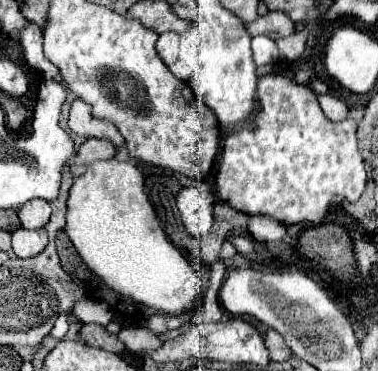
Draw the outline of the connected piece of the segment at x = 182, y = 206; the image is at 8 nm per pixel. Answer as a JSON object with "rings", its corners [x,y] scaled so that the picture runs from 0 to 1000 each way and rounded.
{"rings":[[[532,488],[524,504],[481,507],[466,528],[466,555],[476,588],[503,631],[534,642],[556,625],[566,604],[566,550],[571,531],[548,488]]]}

